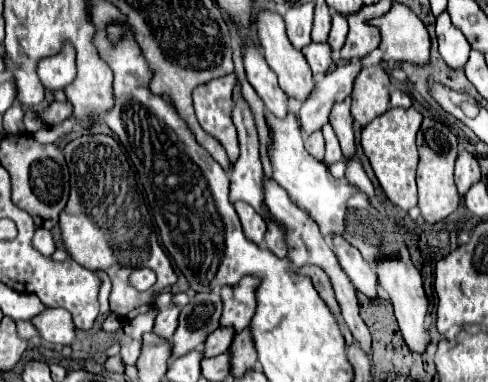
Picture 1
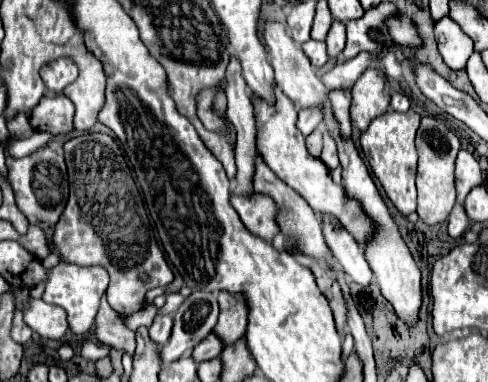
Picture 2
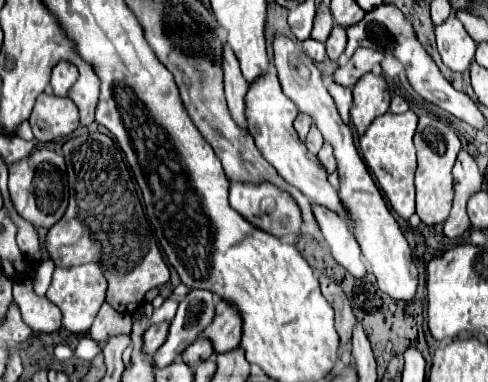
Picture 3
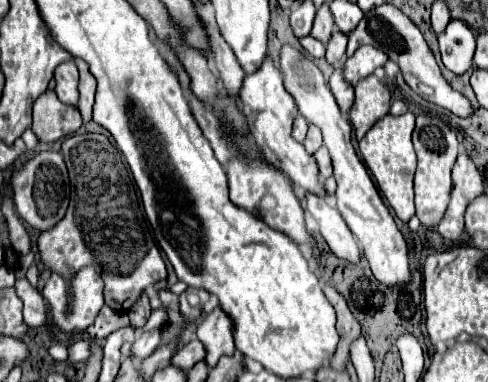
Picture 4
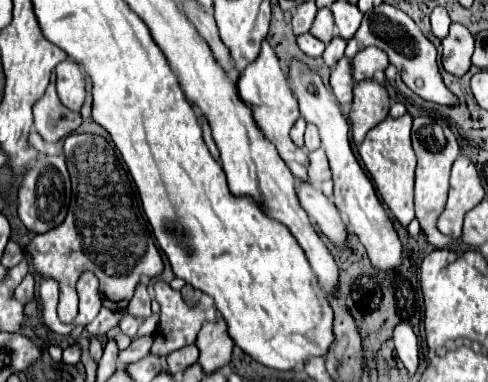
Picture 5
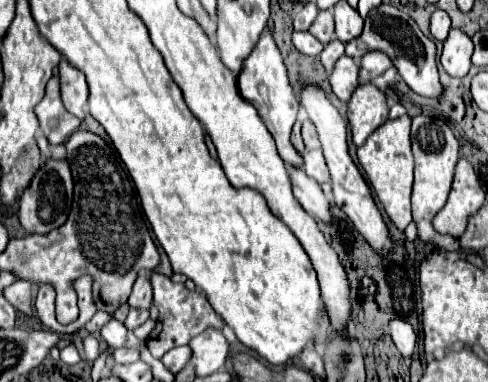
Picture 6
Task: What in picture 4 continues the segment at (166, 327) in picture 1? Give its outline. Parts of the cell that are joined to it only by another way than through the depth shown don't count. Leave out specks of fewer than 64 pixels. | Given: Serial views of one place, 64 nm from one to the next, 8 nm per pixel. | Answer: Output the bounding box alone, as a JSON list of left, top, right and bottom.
[132,328,162,360]

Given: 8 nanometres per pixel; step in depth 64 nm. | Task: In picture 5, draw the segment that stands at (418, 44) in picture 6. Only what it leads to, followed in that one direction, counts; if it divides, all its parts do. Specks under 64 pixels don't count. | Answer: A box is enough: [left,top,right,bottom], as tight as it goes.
[346,4,460,108]

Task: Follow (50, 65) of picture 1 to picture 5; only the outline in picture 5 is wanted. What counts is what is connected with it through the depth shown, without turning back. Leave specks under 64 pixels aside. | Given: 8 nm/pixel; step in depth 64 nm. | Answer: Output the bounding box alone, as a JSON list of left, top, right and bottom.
[56,60,84,112]

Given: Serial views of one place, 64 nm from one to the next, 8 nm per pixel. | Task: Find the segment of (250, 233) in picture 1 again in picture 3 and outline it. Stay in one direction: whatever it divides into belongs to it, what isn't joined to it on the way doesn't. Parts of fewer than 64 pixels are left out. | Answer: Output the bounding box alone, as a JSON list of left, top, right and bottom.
[230,182,300,236]

